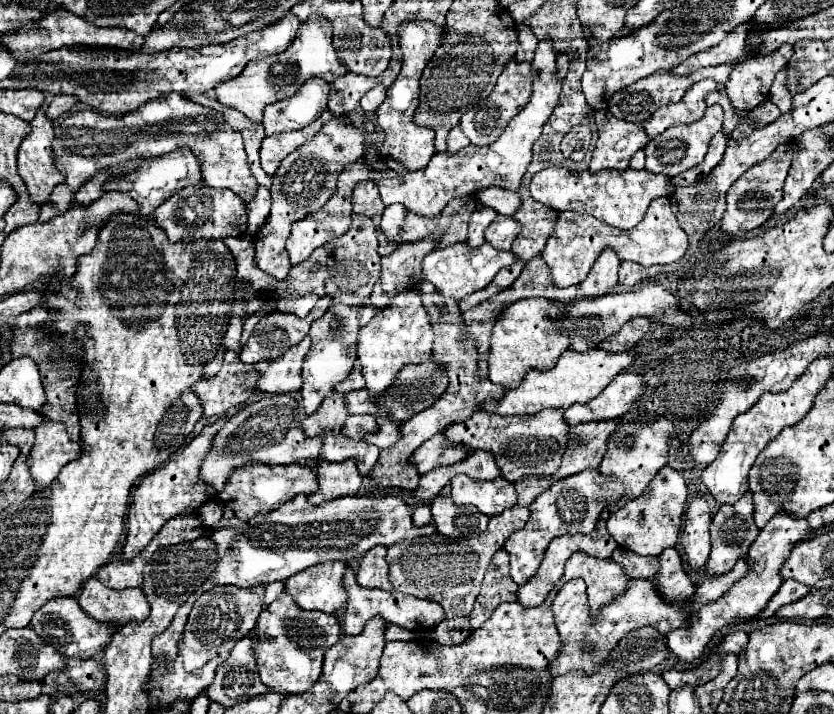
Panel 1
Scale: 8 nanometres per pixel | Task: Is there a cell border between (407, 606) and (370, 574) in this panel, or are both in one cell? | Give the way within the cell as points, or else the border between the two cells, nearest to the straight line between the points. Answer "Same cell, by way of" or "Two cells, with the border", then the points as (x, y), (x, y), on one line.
Two cells, with the border (355, 567), (357, 573), (357, 583), (361, 587), (367, 589), (381, 589), (391, 593), (394, 593), (396, 590)

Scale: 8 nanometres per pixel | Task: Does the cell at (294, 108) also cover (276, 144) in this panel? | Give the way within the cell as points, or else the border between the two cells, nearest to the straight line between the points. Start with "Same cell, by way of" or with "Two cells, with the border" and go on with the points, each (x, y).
Two cells, with the border (266, 136), (304, 129), (307, 125), (313, 123), (313, 121), (318, 121), (319, 117), (322, 117), (324, 110), (328, 110)

